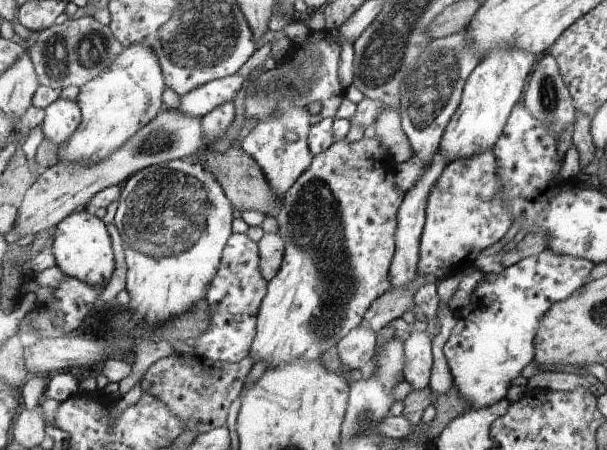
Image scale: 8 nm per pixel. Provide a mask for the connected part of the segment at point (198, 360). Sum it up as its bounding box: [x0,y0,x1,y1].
[140,352,257,434]

